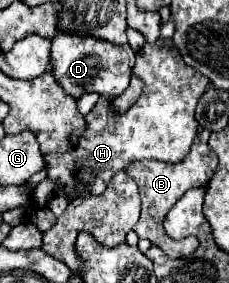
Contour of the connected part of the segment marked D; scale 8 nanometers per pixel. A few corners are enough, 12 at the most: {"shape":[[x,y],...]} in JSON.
{"shape":[[56,32],[52,74],[78,98],[120,96],[134,52]]}

